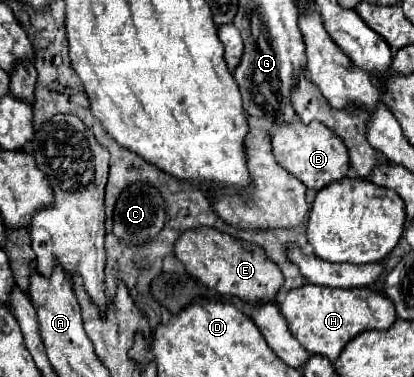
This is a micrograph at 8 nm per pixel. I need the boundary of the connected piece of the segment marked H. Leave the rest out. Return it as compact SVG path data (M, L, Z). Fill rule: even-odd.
M303 285L299 289L291 289L281 303L281 313L285 315L295 339L309 353L325 355L331 361L341 355L343 347L355 335L369 329L389 329L397 317L393 303L379 291L373 291L369 287L331 289L317 285Z

